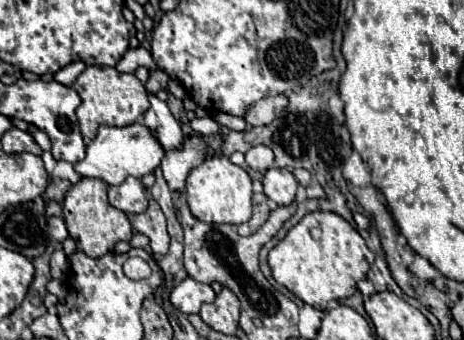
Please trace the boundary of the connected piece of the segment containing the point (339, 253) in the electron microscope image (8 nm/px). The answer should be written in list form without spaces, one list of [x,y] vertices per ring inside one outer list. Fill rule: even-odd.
[[[329,211],[305,215],[271,251],[269,267],[275,281],[287,287],[303,303],[325,311],[329,301],[351,297],[357,283],[365,279],[371,267],[371,251],[363,237],[343,217]]]

